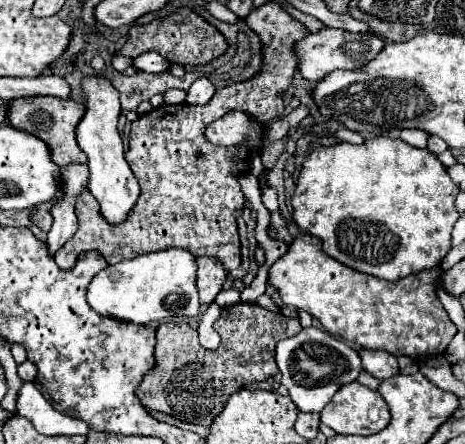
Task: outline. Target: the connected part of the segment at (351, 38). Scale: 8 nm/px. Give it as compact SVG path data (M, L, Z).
M320 29L318 33L310 33L306 39L296 43L296 53L300 57L298 69L302 77L310 81L322 81L328 73L336 69L360 69L370 63L384 47L384 39L374 33L346 33L344 29Z

